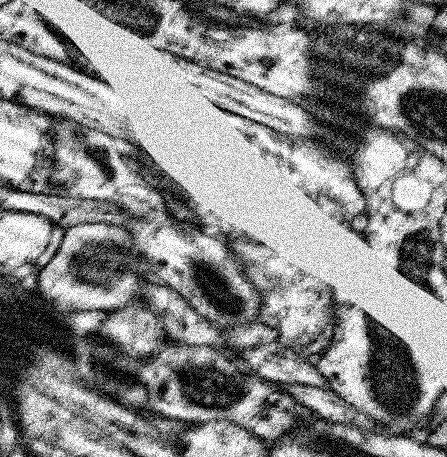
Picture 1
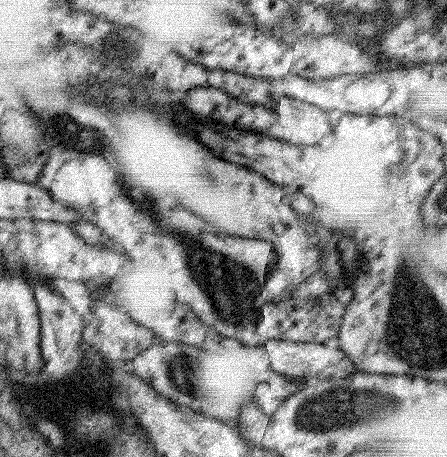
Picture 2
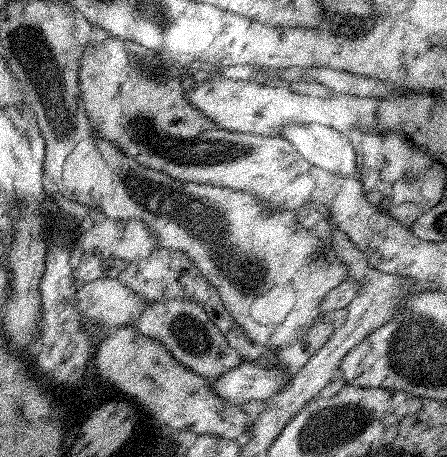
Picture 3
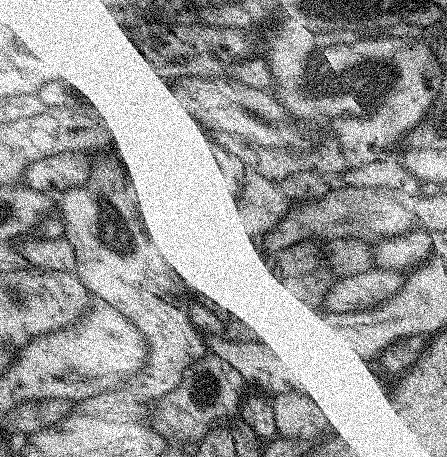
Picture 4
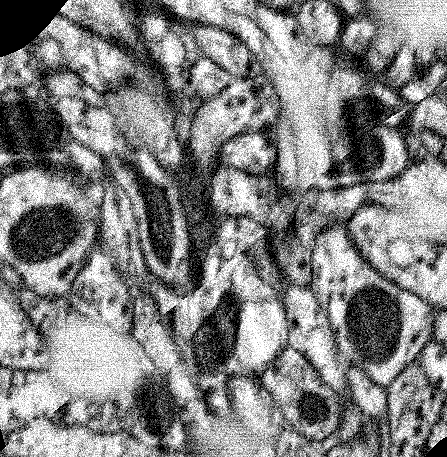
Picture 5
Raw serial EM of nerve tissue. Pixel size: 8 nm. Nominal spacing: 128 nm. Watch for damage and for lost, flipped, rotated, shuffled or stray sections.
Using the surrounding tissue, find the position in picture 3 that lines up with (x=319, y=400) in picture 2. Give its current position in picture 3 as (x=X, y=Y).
(x=325, y=419)

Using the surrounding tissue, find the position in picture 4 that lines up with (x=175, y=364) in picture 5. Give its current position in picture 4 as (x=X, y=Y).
(x=99, y=135)

